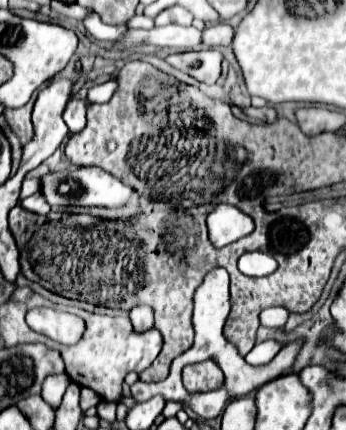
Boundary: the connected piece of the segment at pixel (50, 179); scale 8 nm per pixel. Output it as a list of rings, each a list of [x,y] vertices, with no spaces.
[[[89,166],[89,168],[77,168],[71,172],[49,172],[41,178],[41,194],[45,196],[49,206],[87,206],[87,208],[121,208],[125,206],[131,196],[133,196],[133,188],[125,186],[119,178],[115,178],[113,174]]]

